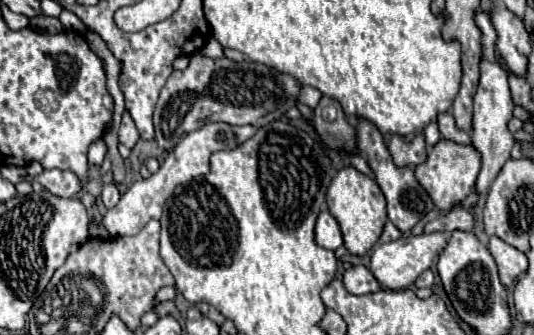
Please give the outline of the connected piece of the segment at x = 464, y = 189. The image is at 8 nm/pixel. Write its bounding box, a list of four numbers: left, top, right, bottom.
[416,139,480,211]

